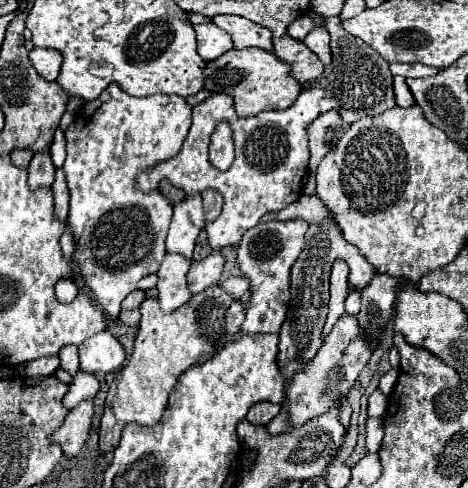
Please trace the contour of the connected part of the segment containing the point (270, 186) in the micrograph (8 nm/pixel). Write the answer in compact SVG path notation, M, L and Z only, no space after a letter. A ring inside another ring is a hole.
M319 86L305 88L293 106L285 110L265 110L253 118L239 118L233 112L233 100L225 94L213 94L201 104L193 106L193 124L183 142L183 148L177 156L153 164L137 174L135 188L141 192L159 190L159 184L167 180L171 186L185 192L185 196L201 194L207 188L217 190L223 196L221 214L205 226L209 246L213 250L221 250L225 246L237 246L243 232L253 228L263 214L281 212L301 194L301 180L307 174L307 124L315 120L319 112L319 100L323 98L323 90ZM227 122L233 130L235 140L235 162L229 170L217 170L207 154L213 130L217 124Z

